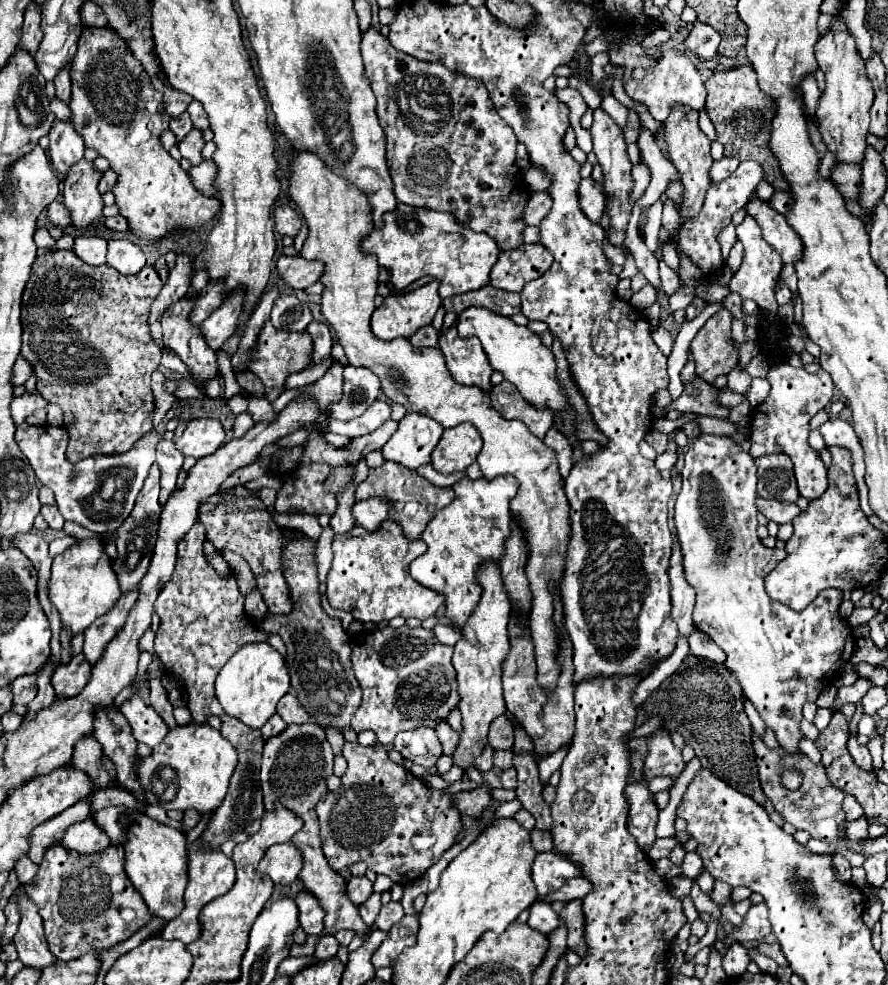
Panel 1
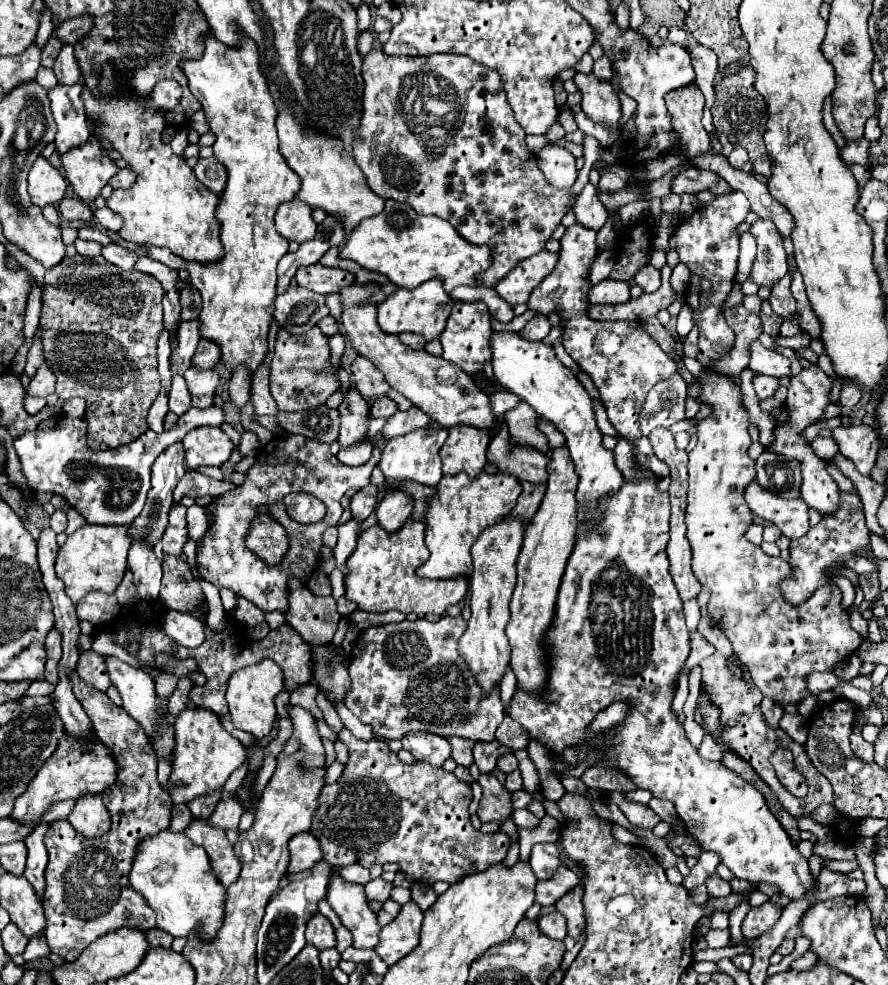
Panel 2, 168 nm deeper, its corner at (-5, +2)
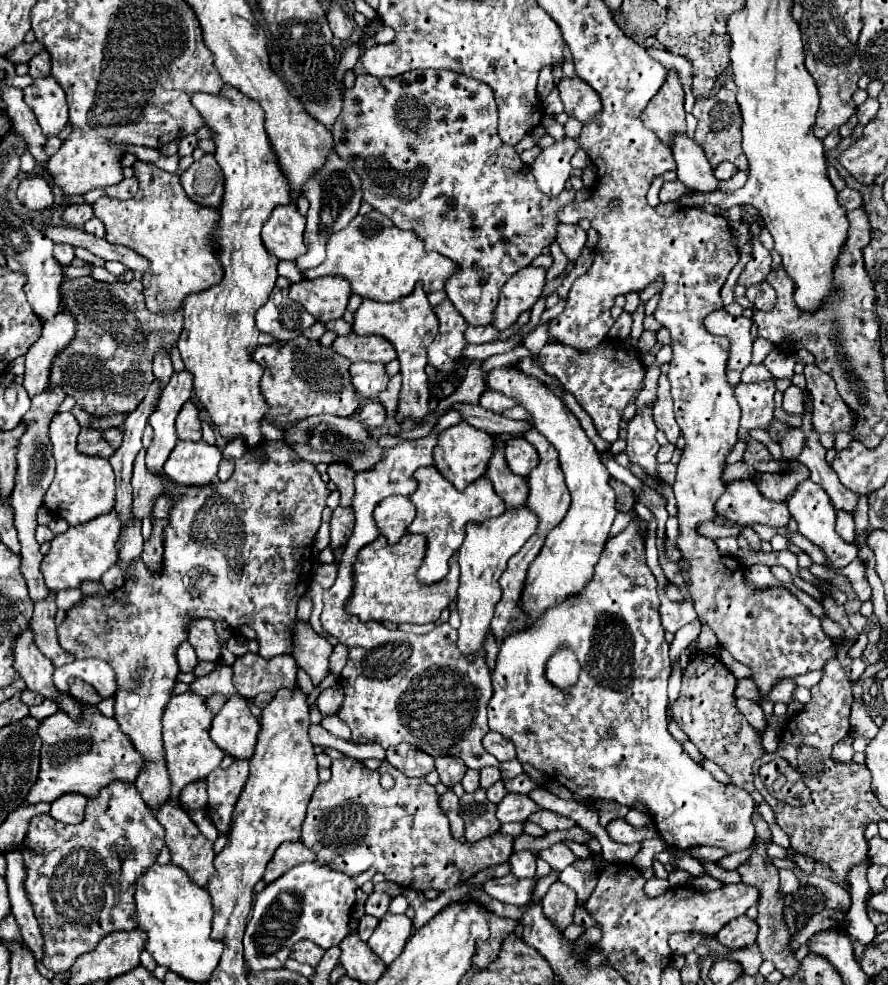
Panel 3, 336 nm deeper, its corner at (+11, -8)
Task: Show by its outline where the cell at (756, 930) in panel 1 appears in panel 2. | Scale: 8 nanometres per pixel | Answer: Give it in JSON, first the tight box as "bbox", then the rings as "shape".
{"bbox":[742,902,782,940],"shape":[[[764,902],[762,906],[758,908],[750,908],[750,912],[746,914],[744,922],[742,922],[742,934],[746,940],[754,940],[758,938],[760,934],[768,932],[780,918],[782,914],[782,908],[774,902]]]}

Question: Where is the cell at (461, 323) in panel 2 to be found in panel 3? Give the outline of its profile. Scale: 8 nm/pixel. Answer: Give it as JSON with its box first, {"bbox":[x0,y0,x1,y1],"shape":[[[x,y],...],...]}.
{"bbox":[428,300,468,374],"shape":[[[444,300],[434,308],[440,320],[440,334],[436,334],[434,342],[428,348],[428,362],[442,374],[456,372],[460,362],[464,360],[464,348],[468,346],[464,338],[464,330],[468,322],[460,316],[460,312],[452,306],[450,300]]]}

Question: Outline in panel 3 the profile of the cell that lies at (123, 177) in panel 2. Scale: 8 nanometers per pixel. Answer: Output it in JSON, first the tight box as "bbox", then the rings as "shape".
{"bbox":[106,178,136,200],"shape":[[[124,178],[120,184],[116,186],[108,186],[106,188],[106,196],[110,198],[118,198],[118,200],[128,200],[136,194],[136,178]]]}

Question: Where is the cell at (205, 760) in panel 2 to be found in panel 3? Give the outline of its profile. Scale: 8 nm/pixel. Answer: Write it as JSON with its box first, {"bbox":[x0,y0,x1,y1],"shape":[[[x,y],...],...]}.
{"bbox":[162,692,224,802],"shape":[[[186,692],[182,696],[174,696],[162,718],[162,738],[164,738],[164,752],[166,752],[166,766],[168,774],[172,774],[172,788],[170,788],[170,798],[176,802],[178,794],[182,792],[184,786],[204,780],[212,770],[216,770],[222,764],[224,752],[216,748],[210,740],[210,722],[214,714],[206,710],[204,698]]]}

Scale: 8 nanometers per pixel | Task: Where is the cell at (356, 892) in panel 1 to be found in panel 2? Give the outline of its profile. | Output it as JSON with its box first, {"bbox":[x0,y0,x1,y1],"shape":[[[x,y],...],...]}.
{"bbox":[364,878,394,902],"shape":[[[376,878],[376,880],[370,880],[364,890],[366,890],[366,896],[368,900],[378,900],[378,902],[386,902],[390,898],[390,892],[392,892],[394,884],[388,884],[384,882],[382,878]]]}

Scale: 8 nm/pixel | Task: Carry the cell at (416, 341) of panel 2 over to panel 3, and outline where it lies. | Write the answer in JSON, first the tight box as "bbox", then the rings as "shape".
{"bbox":[332,336,396,362],"shape":[[[338,336],[332,342],[332,350],[350,362],[392,362],[396,360],[396,350],[392,348],[392,342],[380,338],[380,336]]]}

